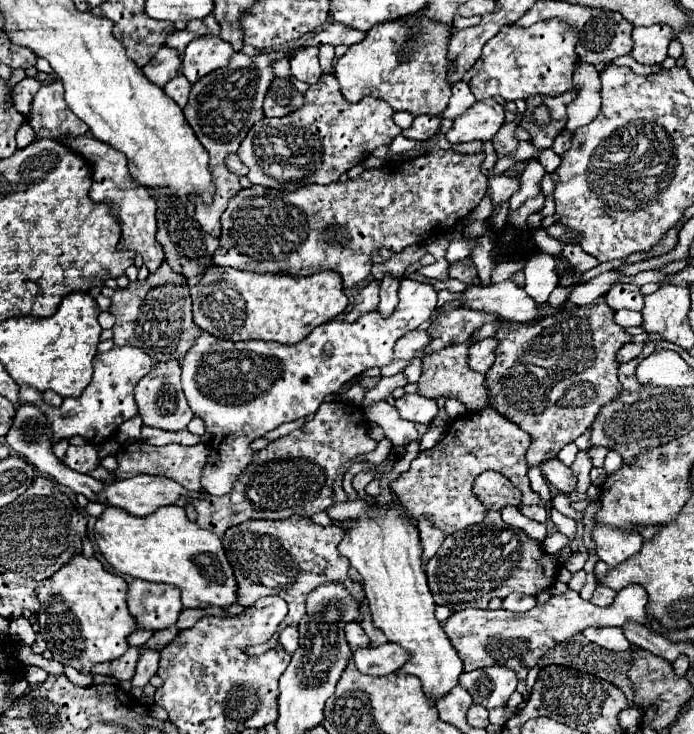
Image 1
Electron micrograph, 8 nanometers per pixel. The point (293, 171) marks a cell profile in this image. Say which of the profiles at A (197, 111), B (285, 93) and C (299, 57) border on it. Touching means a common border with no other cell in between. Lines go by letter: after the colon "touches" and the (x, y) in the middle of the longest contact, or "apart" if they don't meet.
A: touches (247, 132)
B: touches (288, 113)
C: touches (317, 80)

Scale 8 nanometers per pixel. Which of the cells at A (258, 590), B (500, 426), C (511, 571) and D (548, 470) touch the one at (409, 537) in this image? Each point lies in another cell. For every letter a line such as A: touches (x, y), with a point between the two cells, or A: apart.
A: touches (339, 551)
B: touches (401, 508)
C: touches (428, 586)
D: apart

